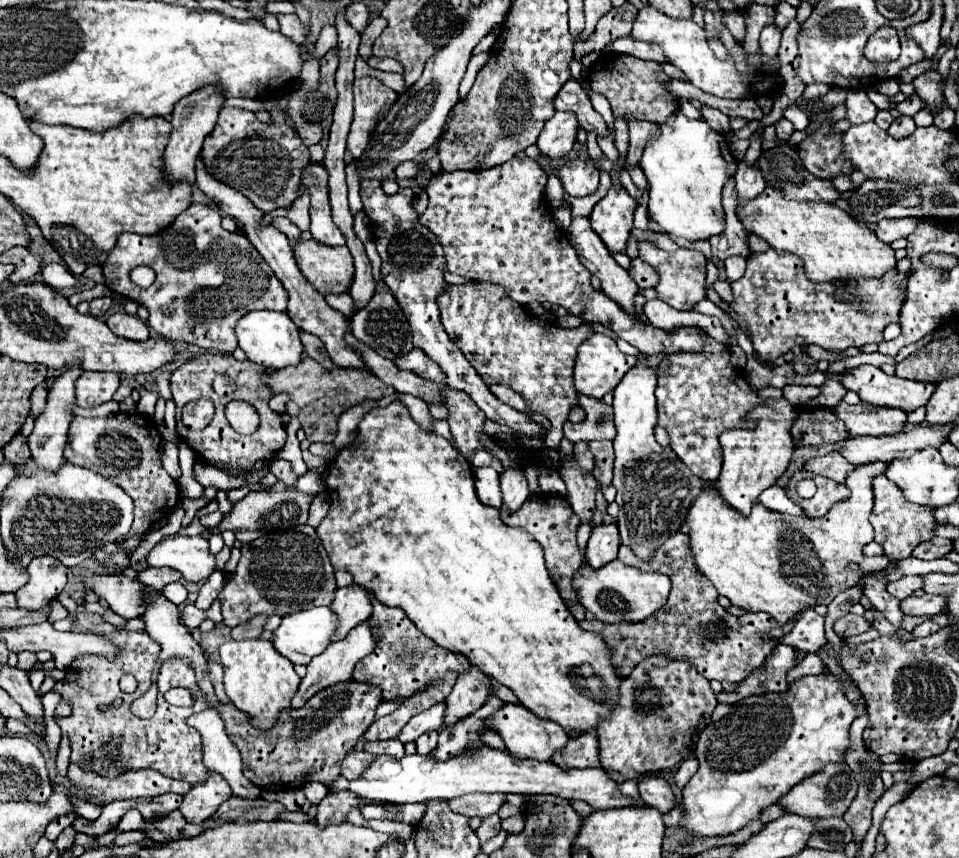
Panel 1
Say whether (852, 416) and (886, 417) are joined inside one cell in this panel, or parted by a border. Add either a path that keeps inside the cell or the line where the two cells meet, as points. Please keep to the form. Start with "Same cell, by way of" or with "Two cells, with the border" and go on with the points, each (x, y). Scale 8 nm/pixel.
Same cell, by way of (869, 420)

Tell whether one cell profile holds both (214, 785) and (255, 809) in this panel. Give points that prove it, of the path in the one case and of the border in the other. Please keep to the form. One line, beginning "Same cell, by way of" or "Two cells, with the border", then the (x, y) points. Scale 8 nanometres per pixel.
Two cells, with the border (188, 823), (202, 824), (217, 811), (217, 808), (223, 802), (226, 802), (233, 795)

